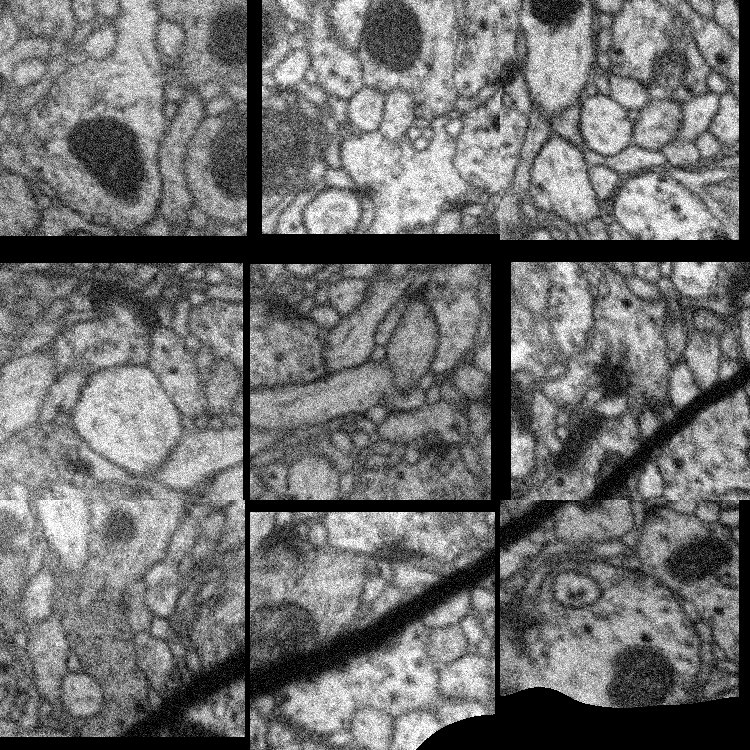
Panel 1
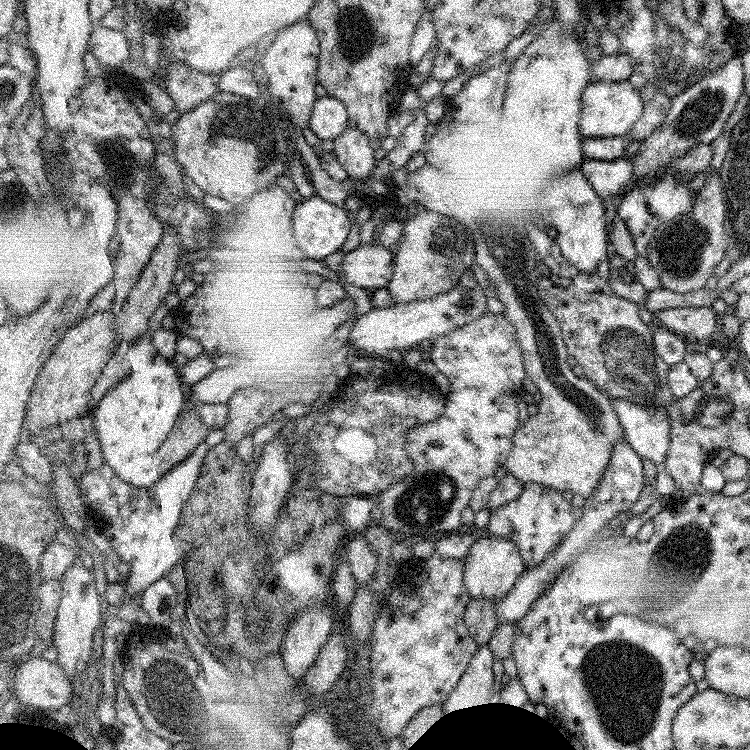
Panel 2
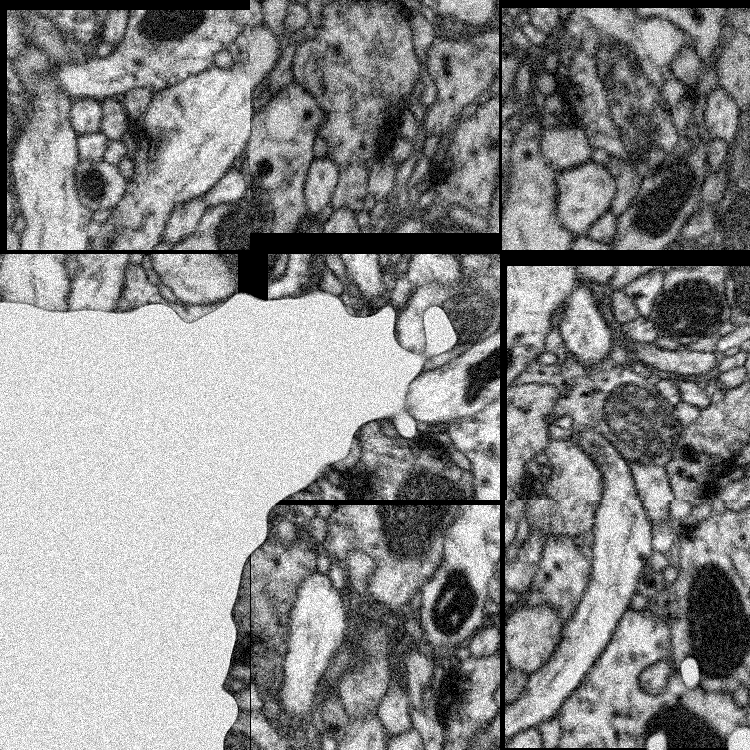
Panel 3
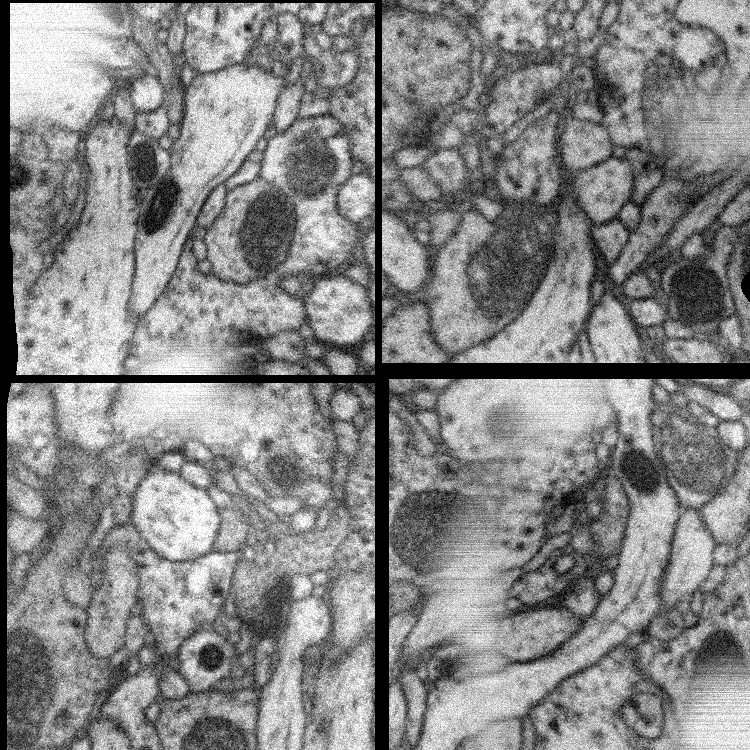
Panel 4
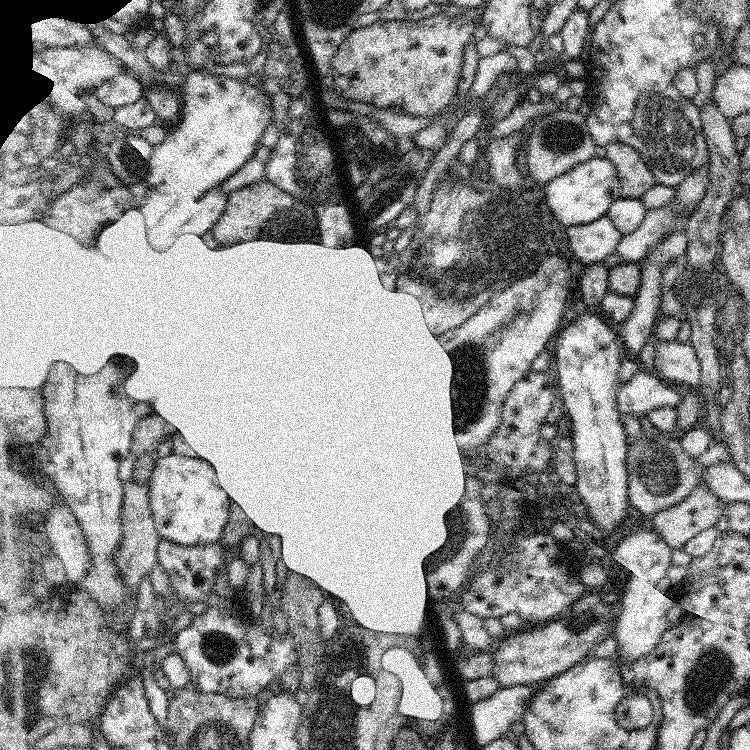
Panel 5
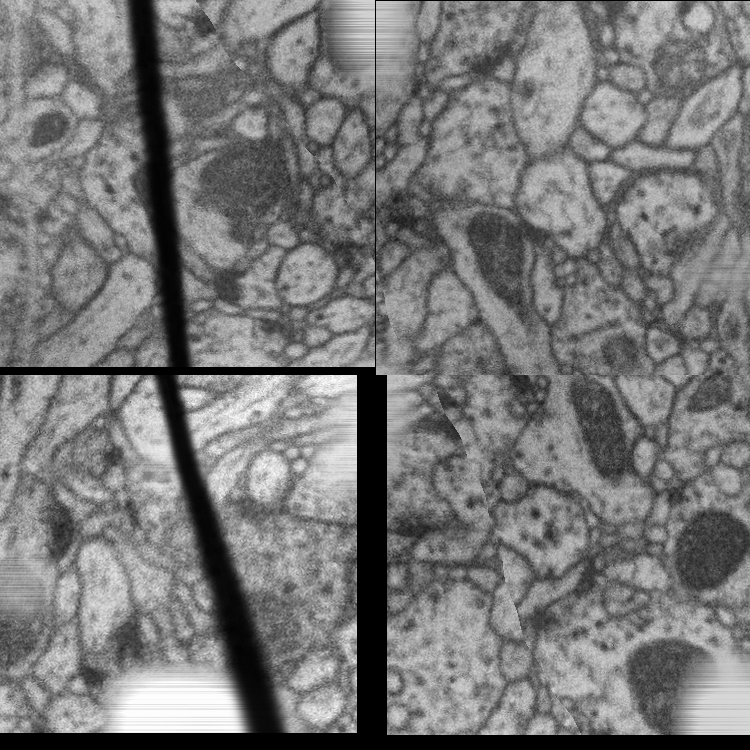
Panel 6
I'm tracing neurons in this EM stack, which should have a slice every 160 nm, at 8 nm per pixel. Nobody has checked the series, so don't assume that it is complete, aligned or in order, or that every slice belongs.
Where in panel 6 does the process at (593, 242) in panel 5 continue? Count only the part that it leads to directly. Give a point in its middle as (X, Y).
(609, 179)

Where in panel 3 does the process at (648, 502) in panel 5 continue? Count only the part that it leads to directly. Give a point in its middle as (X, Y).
(602, 395)

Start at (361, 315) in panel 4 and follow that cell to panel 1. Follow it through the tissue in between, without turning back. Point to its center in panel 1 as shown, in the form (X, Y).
(335, 214)

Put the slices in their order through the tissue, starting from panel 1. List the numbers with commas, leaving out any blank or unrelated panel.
1, 6, 2, 3, 4, 5

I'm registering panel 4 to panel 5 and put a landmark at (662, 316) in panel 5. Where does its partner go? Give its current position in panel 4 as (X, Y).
(672, 316)

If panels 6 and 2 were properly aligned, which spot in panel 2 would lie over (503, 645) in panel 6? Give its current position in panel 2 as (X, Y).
(468, 619)

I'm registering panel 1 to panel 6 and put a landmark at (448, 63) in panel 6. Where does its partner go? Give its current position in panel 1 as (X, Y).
(483, 68)

